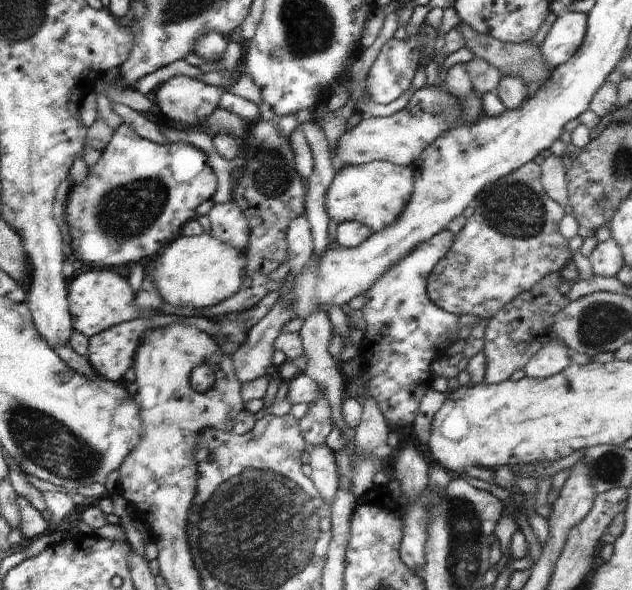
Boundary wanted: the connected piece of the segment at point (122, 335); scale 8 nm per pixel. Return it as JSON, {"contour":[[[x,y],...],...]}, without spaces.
{"contour":[[[149,317],[137,318],[125,323],[115,325],[109,329],[88,338],[88,350],[86,359],[92,365],[94,372],[101,378],[122,383],[124,375],[134,365],[134,355],[145,337],[145,333],[152,328]]]}

